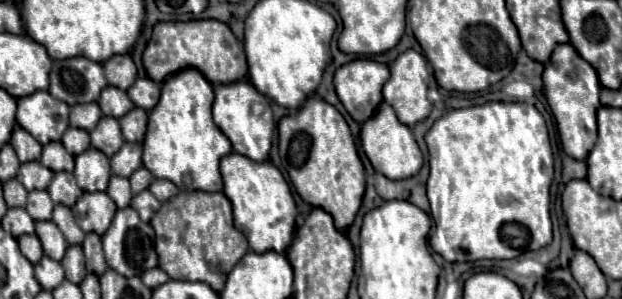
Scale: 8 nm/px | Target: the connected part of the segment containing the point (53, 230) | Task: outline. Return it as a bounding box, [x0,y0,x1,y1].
[35,221,67,261]

